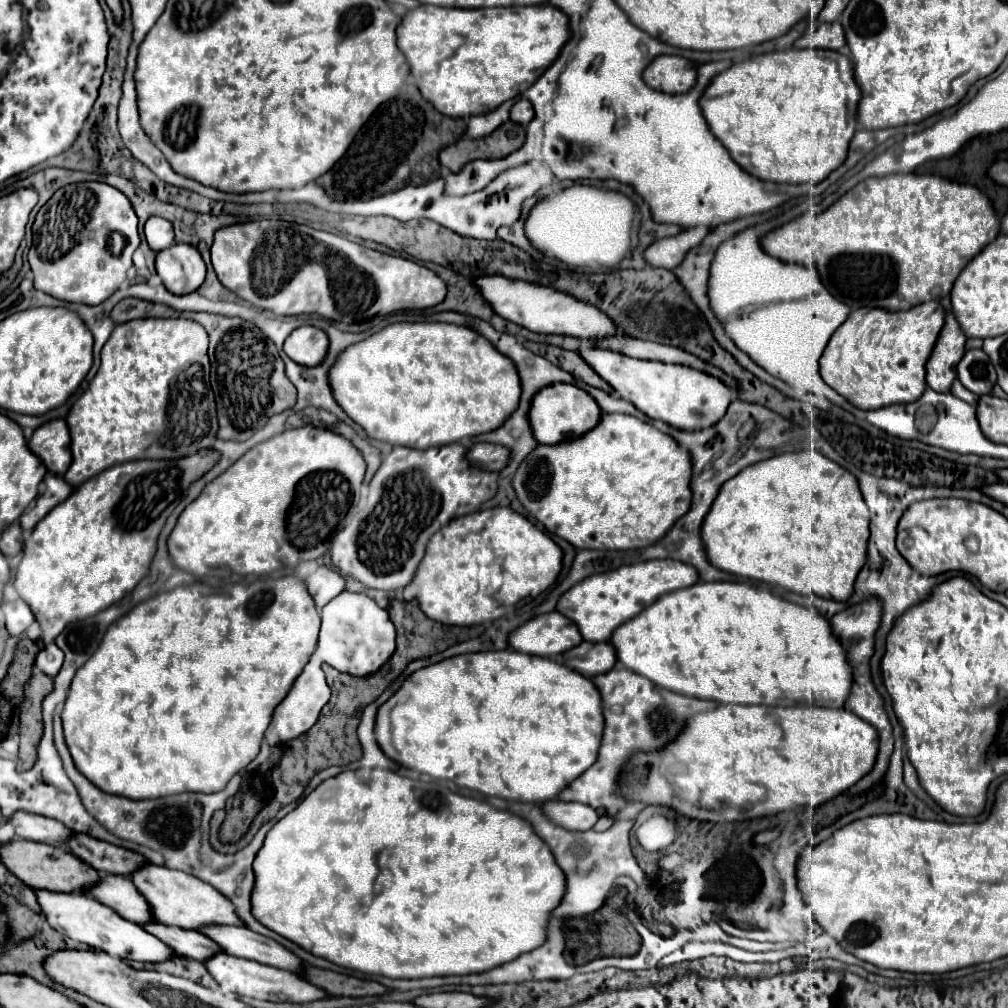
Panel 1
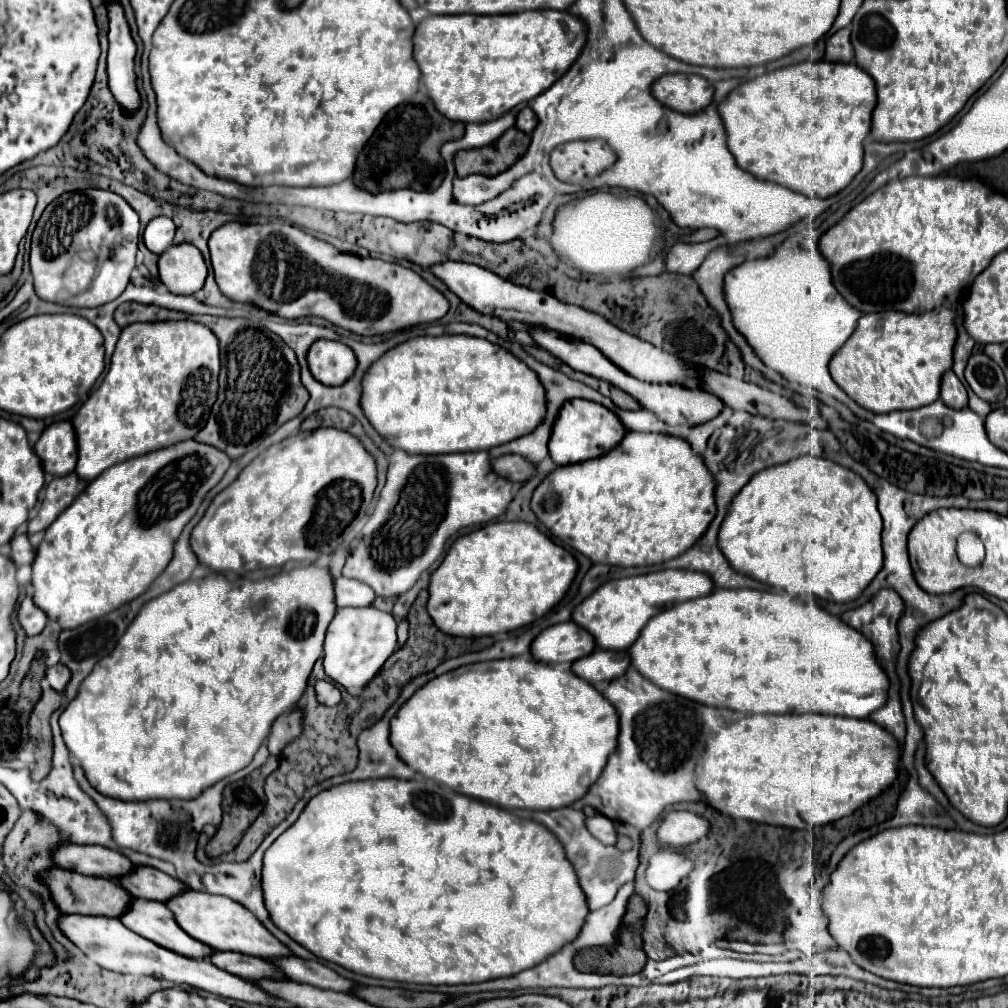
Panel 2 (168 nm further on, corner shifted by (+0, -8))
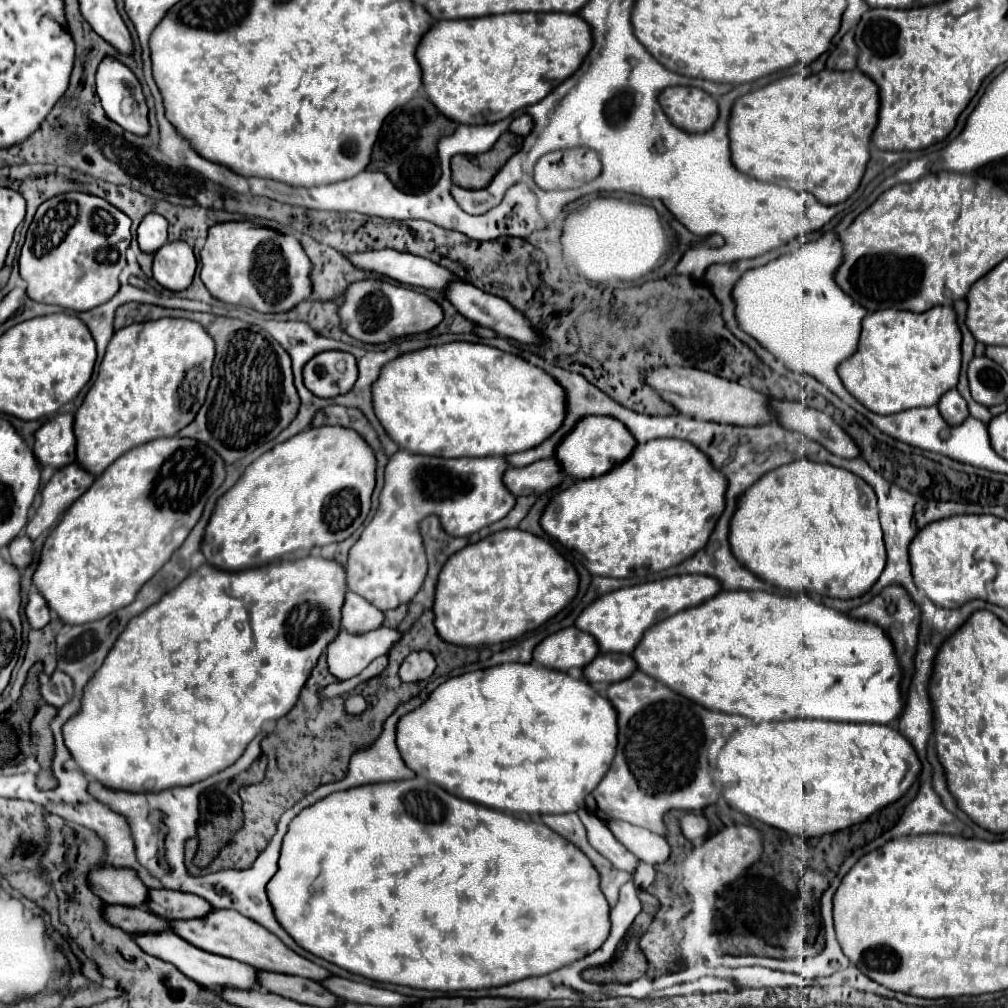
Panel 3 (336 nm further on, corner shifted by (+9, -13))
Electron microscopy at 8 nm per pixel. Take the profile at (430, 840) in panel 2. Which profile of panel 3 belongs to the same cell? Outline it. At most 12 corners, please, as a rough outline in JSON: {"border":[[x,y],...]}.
{"border":[[424,777],[288,825],[266,893],[372,981],[486,989],[610,931],[542,823]]}

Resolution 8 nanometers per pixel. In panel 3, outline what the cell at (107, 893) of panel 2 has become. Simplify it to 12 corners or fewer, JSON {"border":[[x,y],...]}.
{"border":[[104,905],[102,915],[126,933],[168,929],[144,907]]}

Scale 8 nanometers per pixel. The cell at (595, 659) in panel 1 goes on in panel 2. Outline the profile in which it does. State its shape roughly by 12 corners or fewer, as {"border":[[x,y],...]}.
{"border":[[595,650],[573,672],[589,684],[625,674],[625,650]]}

